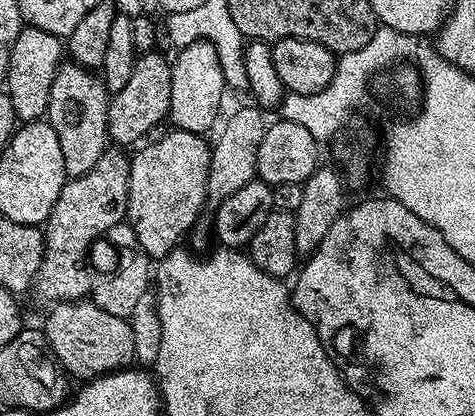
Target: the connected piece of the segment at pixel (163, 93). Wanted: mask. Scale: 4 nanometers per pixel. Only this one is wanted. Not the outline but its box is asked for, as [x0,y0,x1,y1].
[106,51,172,146]

